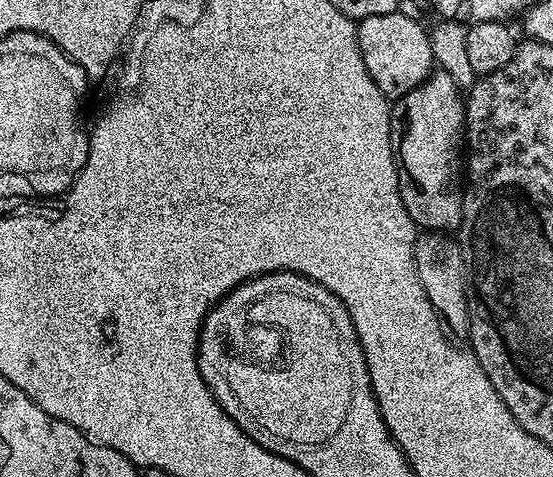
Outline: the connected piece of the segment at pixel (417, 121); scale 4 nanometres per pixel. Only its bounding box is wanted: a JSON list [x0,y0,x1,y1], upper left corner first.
[391,72,465,231]

